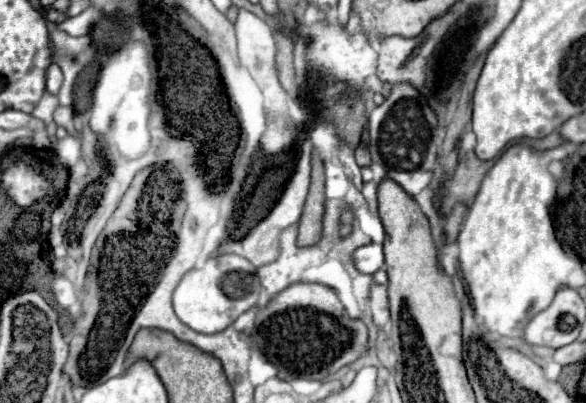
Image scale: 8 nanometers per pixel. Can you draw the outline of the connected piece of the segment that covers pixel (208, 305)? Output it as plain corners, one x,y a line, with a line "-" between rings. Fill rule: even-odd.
220,255
202,269
188,271
174,289
174,311
178,319
198,333
220,333
230,327
244,311
256,305
260,281
256,267
238,255

